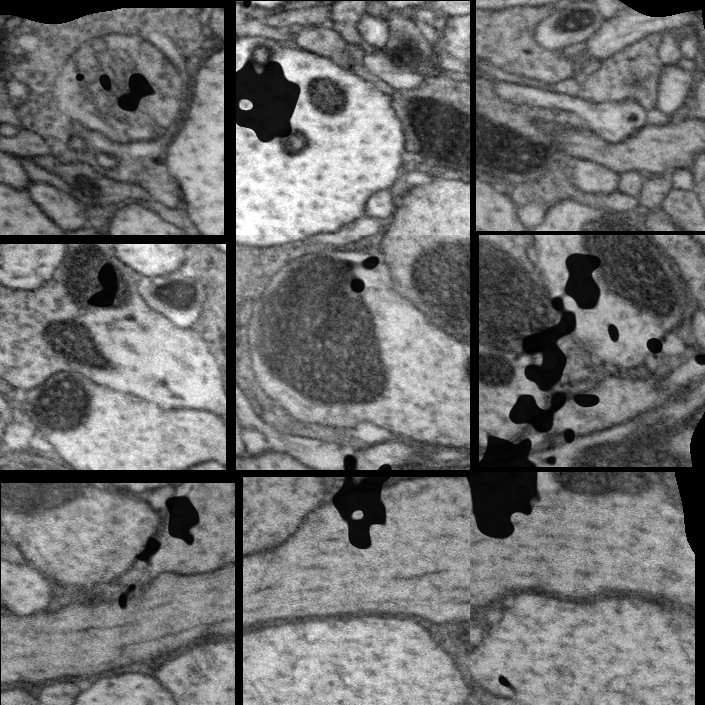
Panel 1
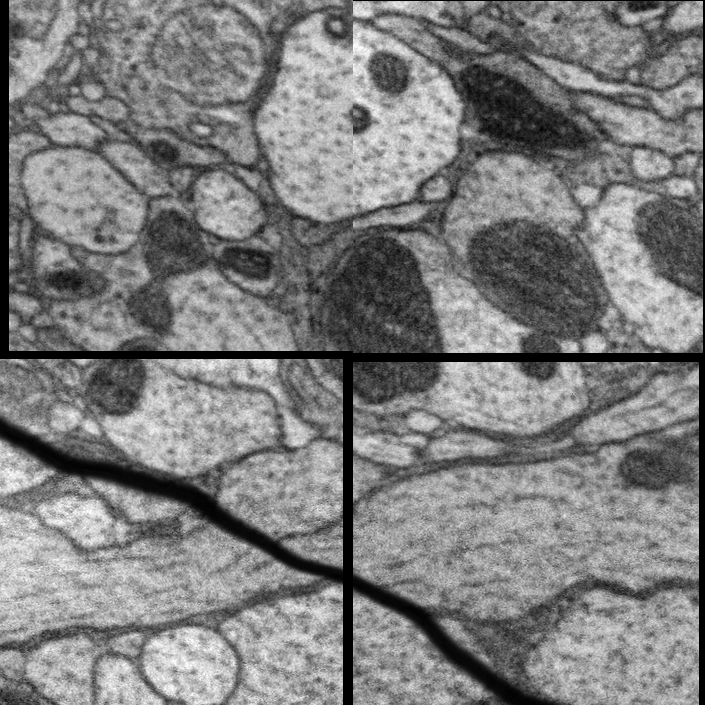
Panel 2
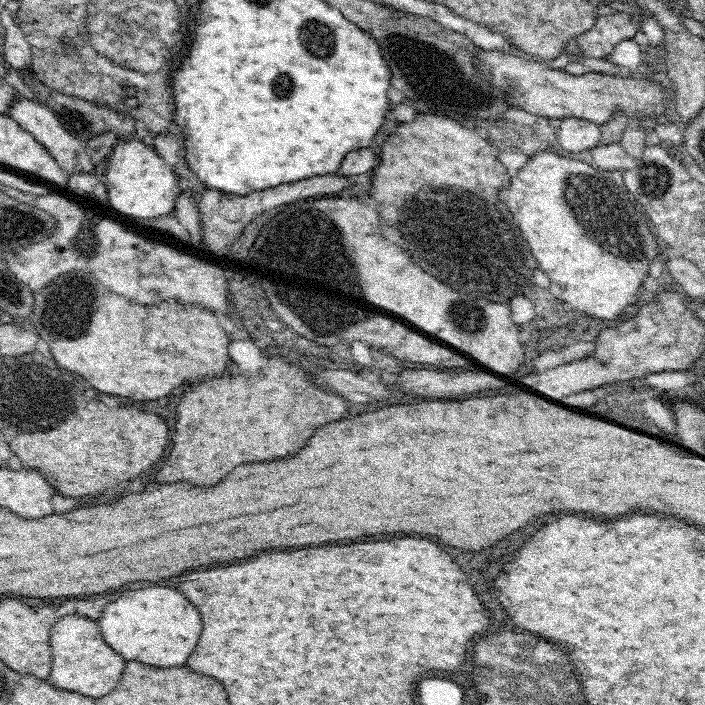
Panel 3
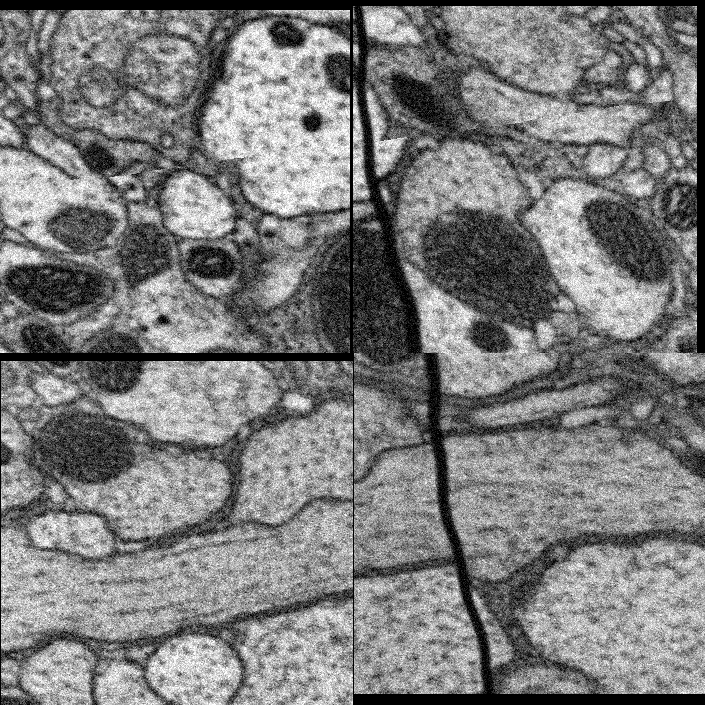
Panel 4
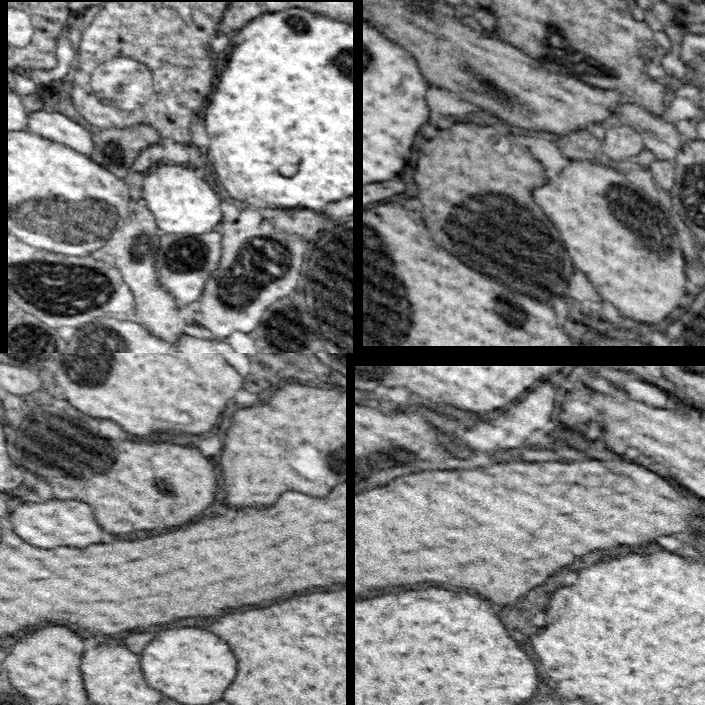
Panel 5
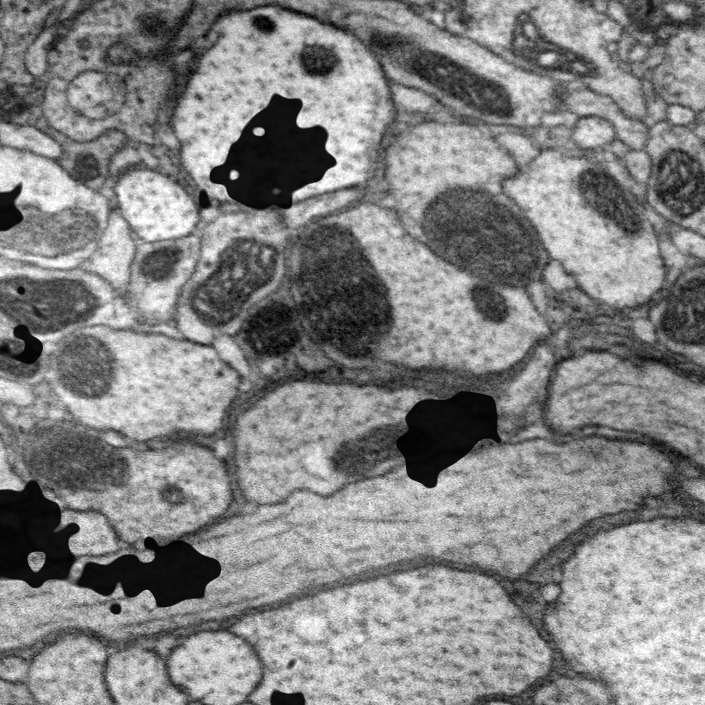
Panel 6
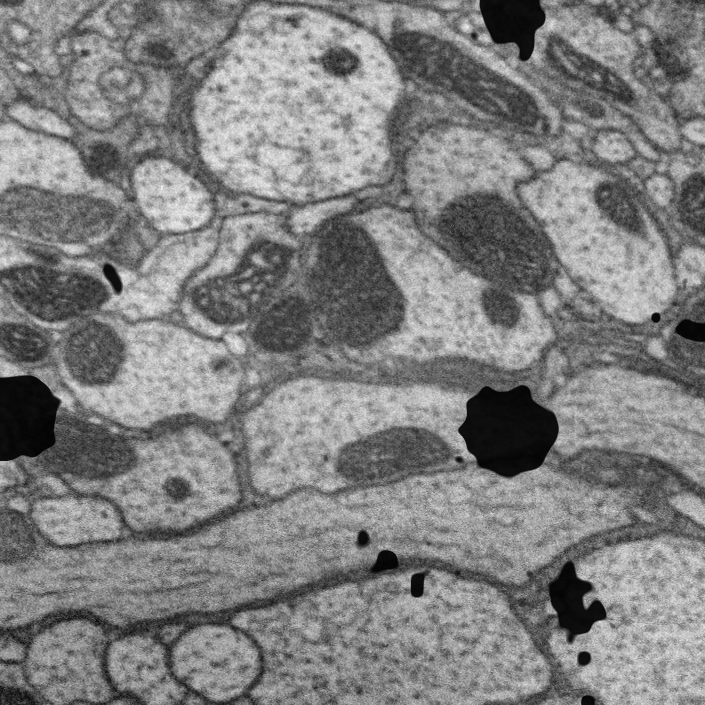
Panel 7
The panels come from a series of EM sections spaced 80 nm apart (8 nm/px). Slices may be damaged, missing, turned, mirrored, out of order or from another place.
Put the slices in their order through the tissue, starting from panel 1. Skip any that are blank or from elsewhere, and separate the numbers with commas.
1, 2, 3, 4, 5, 6, 7

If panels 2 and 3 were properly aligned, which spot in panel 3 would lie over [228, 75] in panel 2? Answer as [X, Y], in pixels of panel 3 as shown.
[148, 42]

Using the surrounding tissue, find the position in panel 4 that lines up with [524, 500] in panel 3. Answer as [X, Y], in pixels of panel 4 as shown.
[537, 530]

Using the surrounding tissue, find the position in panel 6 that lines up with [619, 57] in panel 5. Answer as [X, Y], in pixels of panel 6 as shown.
[585, 48]

